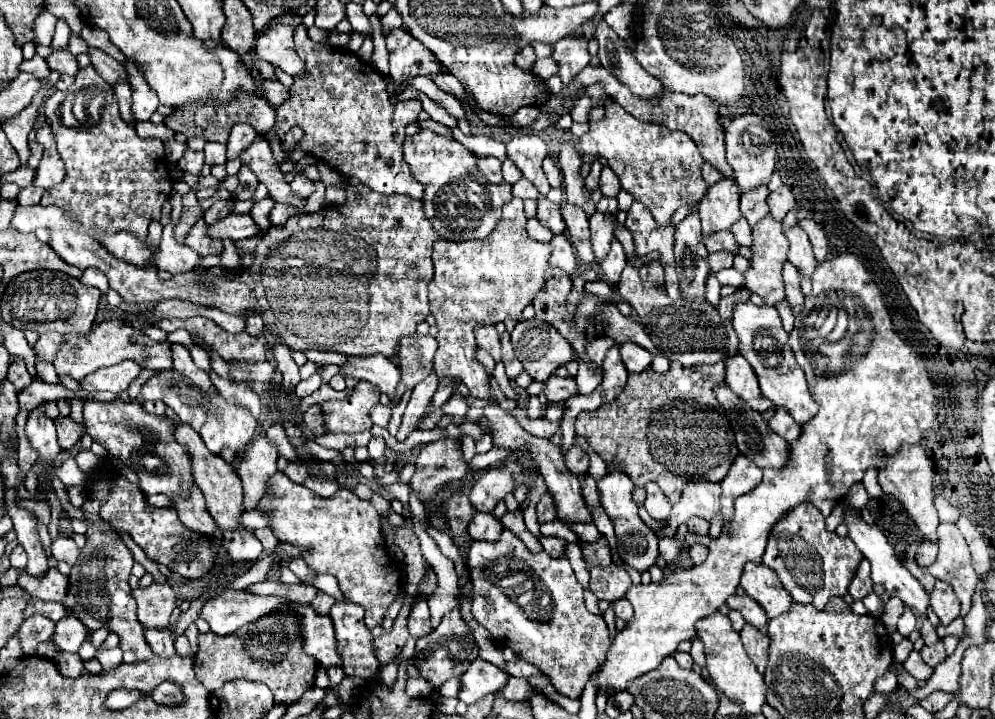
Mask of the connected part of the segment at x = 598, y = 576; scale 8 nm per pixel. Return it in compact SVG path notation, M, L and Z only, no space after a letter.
M610 564L606 568L592 566L590 568L590 590L596 594L598 600L620 600L624 598L626 590L632 586L630 576L624 568Z

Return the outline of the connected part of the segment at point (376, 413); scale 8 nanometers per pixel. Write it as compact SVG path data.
M376 404L376 406L370 410L372 422L374 422L376 426L386 428L386 426L388 426L388 422L390 422L390 412L392 412L392 406L382 406L382 404Z

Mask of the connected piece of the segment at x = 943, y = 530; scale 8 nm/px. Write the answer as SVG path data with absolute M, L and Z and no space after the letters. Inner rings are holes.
M944 522L938 526L938 546L938 558L928 570L934 578L944 580L954 588L962 602L960 616L966 616L972 608L974 588L978 584L978 576L970 564L968 544L954 524Z

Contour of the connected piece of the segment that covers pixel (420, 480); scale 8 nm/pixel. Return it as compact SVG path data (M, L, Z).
M442 438L422 446L422 456L416 458L416 474L410 484L418 492L418 498L428 502L448 482L460 480L476 470L474 464L464 462L462 446L456 438Z

